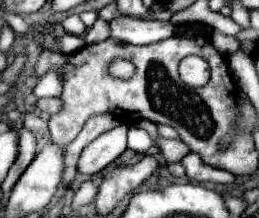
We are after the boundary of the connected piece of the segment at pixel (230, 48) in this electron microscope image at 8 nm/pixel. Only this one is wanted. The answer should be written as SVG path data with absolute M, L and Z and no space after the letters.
M212 33L211 43L217 47L217 51L221 55L231 55L233 51L239 49L239 41L235 37L229 37L229 35L221 35L221 33Z

